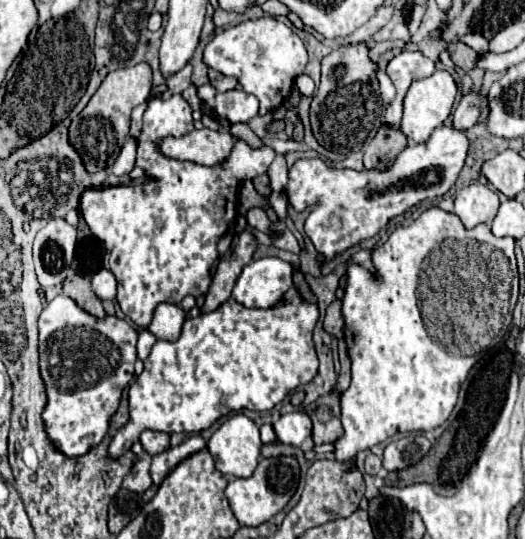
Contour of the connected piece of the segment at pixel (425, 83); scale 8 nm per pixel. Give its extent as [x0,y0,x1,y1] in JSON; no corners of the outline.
[400,69,458,143]

